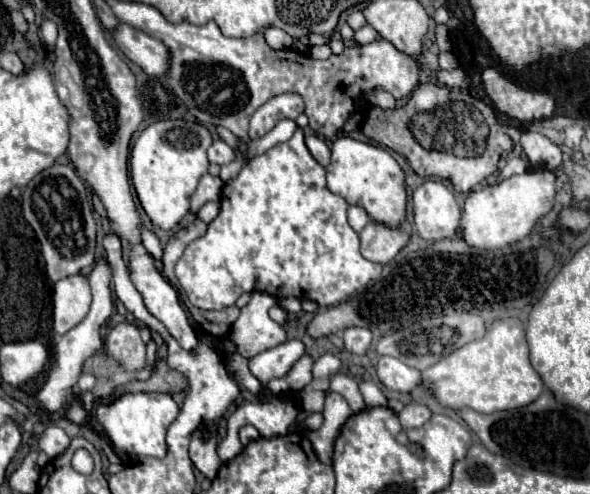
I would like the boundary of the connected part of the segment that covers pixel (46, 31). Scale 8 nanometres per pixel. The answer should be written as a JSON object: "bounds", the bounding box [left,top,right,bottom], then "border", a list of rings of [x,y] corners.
{"bounds":[41,20,57,48],"border":[[[43,20],[43,24],[41,24],[41,36],[43,36],[47,48],[53,48],[53,46],[55,46],[55,40],[57,40],[57,28],[55,28],[55,22]]]}

